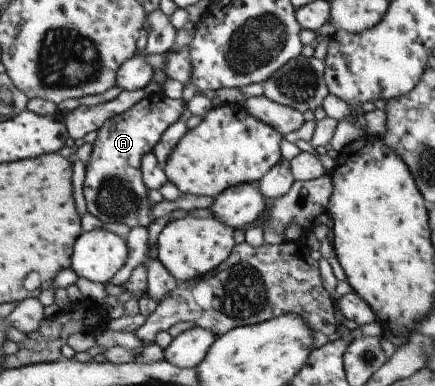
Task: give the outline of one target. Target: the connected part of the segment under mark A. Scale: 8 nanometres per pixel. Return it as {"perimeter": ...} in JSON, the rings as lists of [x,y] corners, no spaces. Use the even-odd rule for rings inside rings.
{"perimeter":[[[162,91],[146,95],[125,112],[110,116],[97,131],[92,142],[90,158],[85,162],[82,194],[85,210],[102,222],[120,223],[128,228],[147,228],[155,219],[153,203],[148,200],[142,183],[140,162],[144,154],[152,152],[162,133],[184,112],[183,99],[171,100]]]}

